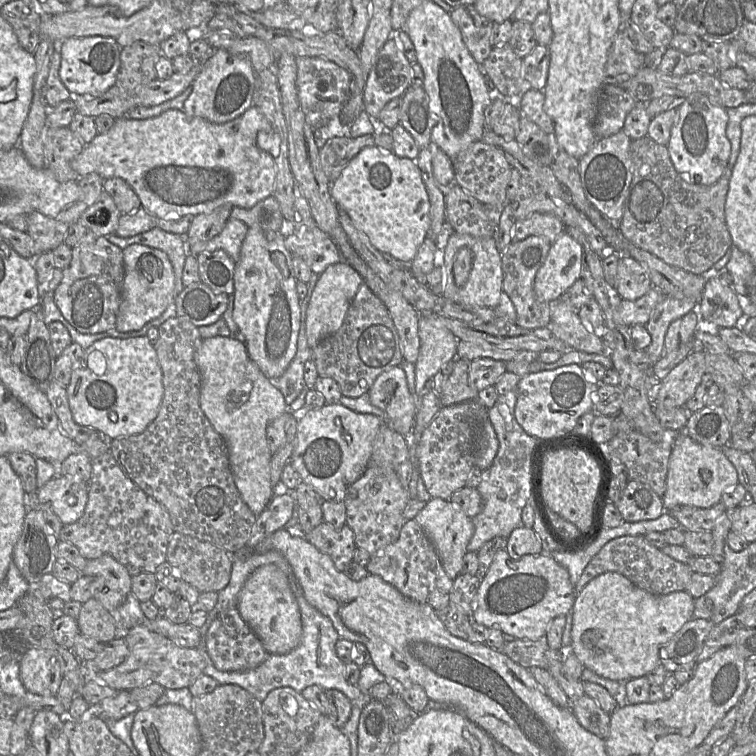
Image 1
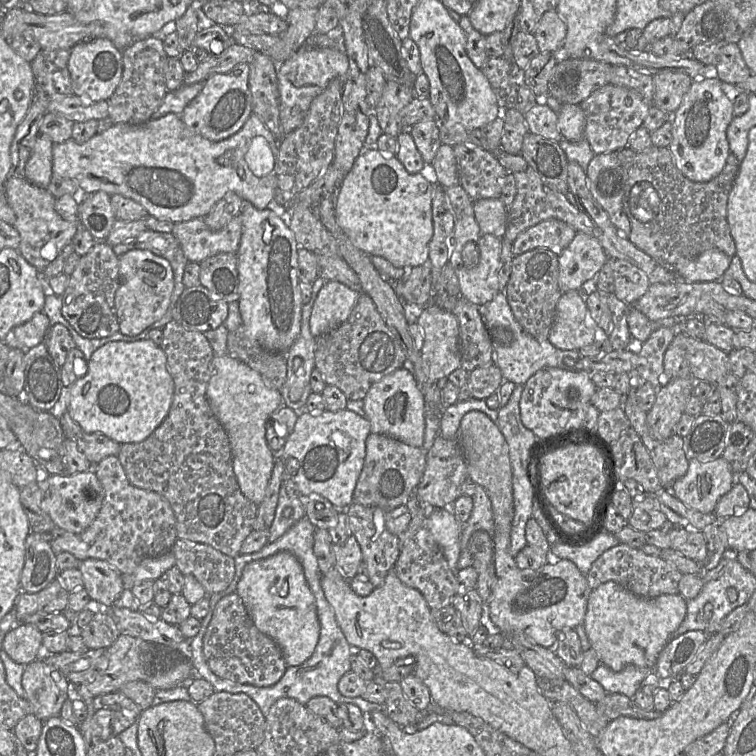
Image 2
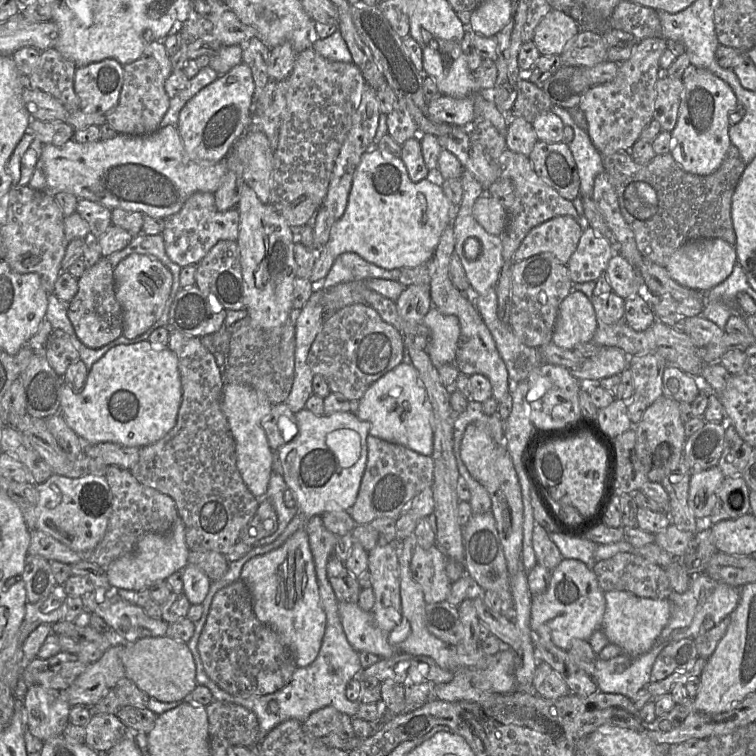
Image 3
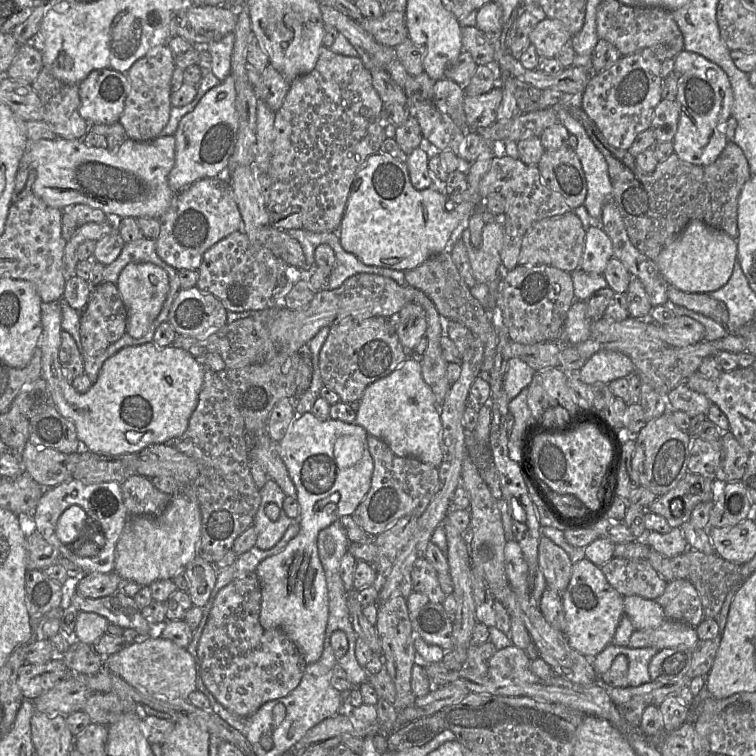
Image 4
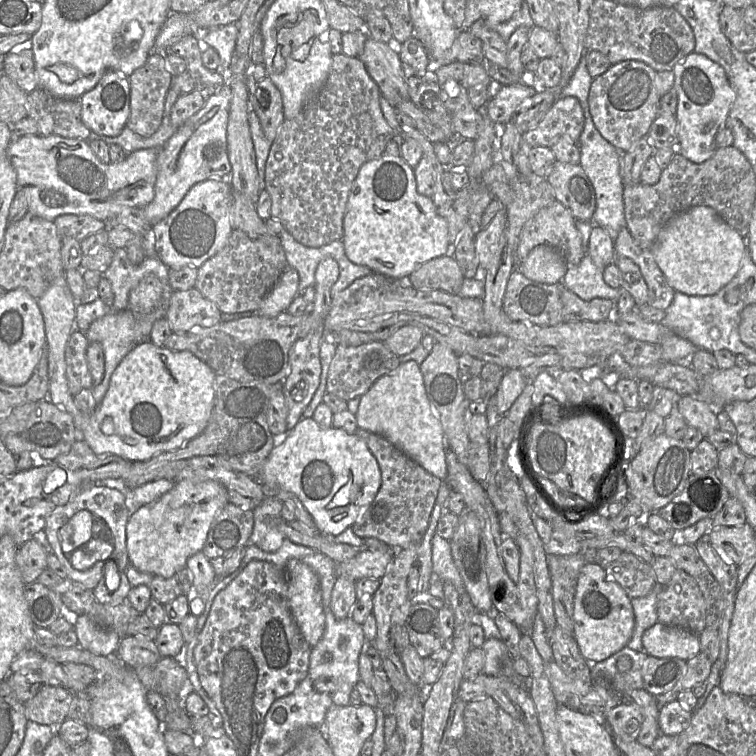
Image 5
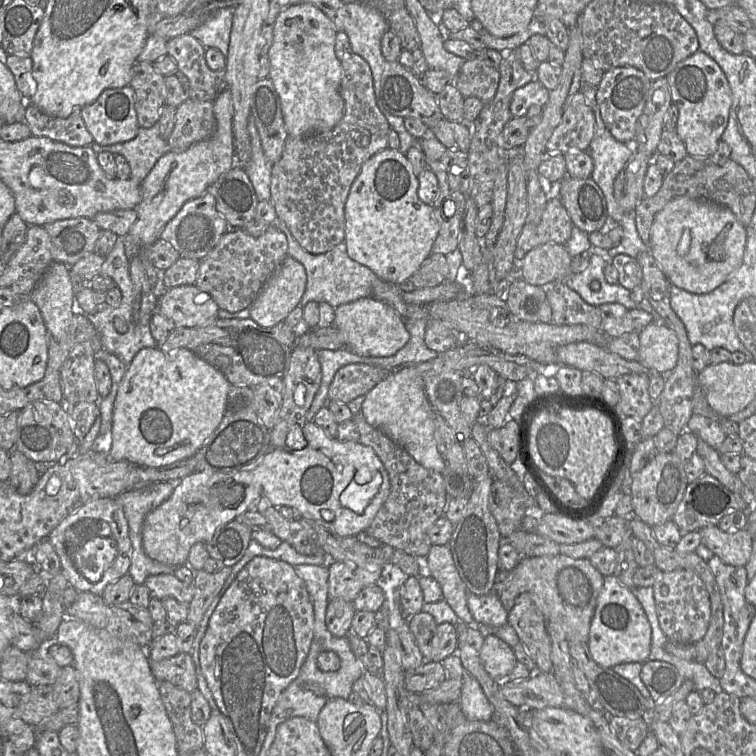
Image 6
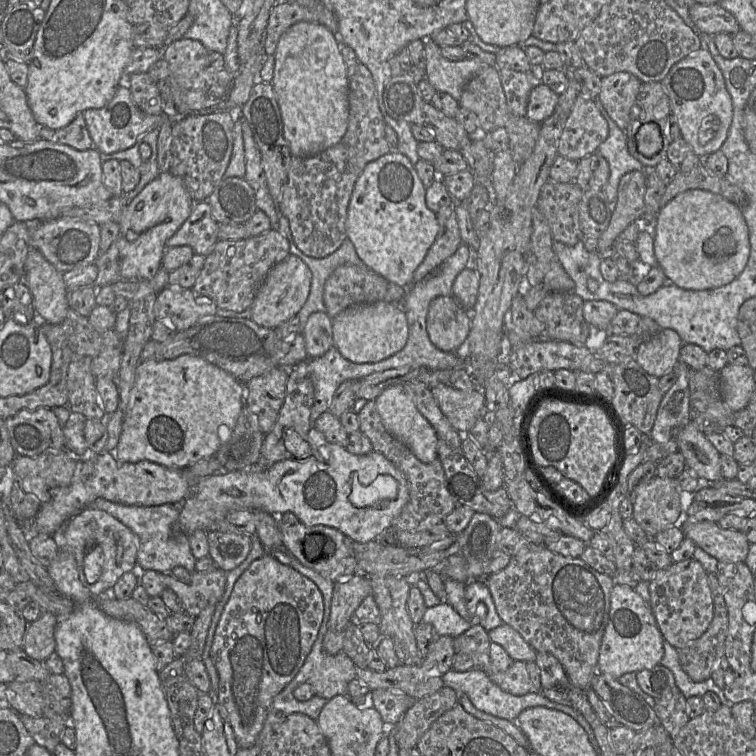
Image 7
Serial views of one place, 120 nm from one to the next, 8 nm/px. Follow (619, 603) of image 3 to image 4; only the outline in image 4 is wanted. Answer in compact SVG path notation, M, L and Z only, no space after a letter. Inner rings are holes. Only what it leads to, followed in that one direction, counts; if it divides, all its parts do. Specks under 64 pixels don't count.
M624 596L624 615L629 618L635 631L659 627L665 620L664 608L655 600L640 596Z

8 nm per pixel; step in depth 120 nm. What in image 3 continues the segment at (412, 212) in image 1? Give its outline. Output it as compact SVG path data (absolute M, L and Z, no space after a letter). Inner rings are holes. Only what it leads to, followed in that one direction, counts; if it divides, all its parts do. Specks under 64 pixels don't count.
M377 148L368 149L361 157L349 193L348 204L342 217L333 225L328 242L317 249L316 261L309 280L323 288L324 278L338 256L354 252L364 260L381 268L403 269L427 264L439 243L441 234L450 224L454 225L459 206L454 205L444 194L442 187L427 179L412 182L406 166L398 157L382 153Z

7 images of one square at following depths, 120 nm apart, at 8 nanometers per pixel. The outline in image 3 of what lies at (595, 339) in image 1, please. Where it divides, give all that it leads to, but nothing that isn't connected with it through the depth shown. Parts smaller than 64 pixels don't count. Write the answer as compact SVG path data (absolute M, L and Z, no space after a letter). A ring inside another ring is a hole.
M573 290L561 302L552 335L552 342L564 349L590 342L598 327L591 300L582 292Z

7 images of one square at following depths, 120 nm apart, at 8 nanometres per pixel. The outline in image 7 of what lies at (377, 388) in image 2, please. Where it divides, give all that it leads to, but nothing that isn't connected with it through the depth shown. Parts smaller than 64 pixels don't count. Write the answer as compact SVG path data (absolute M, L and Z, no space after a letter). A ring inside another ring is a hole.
M401 384L386 388L376 399L375 404L386 431L405 445L421 462L431 463L438 458L438 437L428 421L420 414L411 396Z

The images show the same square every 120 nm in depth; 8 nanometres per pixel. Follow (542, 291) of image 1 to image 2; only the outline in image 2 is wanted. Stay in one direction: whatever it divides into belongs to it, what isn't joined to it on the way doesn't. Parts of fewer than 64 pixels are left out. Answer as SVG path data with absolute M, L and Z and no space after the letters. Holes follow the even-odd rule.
M577 232L572 242L558 256L558 286L561 292L576 291L581 288L586 281L596 277L608 259L608 255L596 237Z

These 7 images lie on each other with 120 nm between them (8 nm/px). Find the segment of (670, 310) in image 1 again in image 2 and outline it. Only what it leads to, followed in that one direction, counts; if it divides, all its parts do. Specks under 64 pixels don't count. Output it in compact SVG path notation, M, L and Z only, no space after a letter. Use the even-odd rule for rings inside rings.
M662 326L654 329L641 345L641 364L636 369L636 381L647 381L656 389L662 387L659 376L664 372L664 354L676 335L676 328Z

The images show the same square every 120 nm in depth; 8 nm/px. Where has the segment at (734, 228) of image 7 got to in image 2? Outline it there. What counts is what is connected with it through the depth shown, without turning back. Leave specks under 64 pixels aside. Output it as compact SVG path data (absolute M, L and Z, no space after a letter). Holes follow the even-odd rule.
M710 249L686 267L678 269L676 274L680 280L688 283L720 282L731 263L731 258L717 249Z

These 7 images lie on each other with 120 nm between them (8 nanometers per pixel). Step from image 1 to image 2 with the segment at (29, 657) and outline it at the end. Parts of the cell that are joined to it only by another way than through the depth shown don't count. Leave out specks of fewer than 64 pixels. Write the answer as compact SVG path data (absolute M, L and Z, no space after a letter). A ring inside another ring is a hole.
M42 657L25 666L22 685L33 714L43 722L59 716L64 702L72 698L72 687L64 674Z

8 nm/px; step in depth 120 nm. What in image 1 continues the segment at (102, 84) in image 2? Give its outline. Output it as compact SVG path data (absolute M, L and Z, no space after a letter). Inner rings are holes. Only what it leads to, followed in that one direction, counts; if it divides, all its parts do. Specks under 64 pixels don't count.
M71 37L61 42L59 76L72 94L98 97L115 85L120 68L121 47L112 37Z

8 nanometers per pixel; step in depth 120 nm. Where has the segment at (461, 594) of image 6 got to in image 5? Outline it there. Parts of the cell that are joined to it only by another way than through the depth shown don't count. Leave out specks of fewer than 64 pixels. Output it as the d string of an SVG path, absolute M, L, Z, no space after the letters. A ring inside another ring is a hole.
M435 534L432 539L432 563L433 572L443 582L452 583L460 594L466 591L463 579L452 557L450 541L442 538L438 534Z

